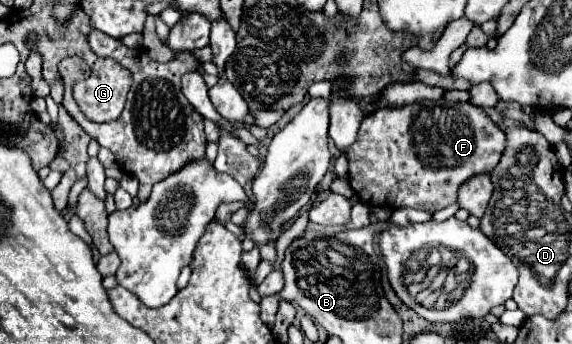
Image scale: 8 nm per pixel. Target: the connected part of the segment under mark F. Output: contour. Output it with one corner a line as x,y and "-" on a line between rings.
420,100
400,108
380,108
368,114
358,130
358,138
344,152
350,164
348,182
360,202
384,208
426,208
428,212
442,210
454,204
458,188
474,174
494,170
506,146
504,132
486,116
486,112
470,102

